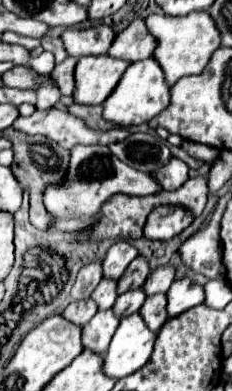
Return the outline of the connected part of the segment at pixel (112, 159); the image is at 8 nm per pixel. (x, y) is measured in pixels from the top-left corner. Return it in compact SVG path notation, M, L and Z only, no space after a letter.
M79 145L71 149L71 159L67 167L67 175L61 183L47 185L45 187L45 209L49 211L51 219L77 219L77 217L93 217L99 213L101 203L115 195L115 193L127 193L127 195L155 195L163 187L157 183L153 175L135 171L133 167L127 167L123 161L119 161L111 151L103 145Z

